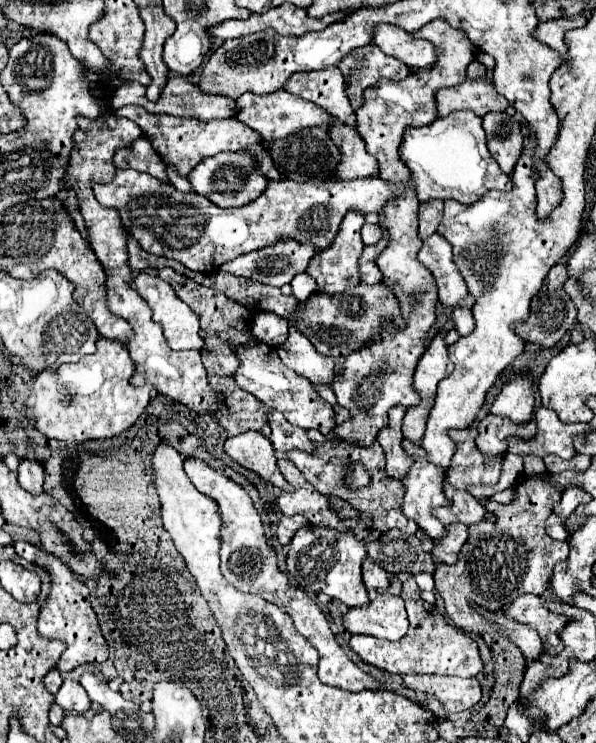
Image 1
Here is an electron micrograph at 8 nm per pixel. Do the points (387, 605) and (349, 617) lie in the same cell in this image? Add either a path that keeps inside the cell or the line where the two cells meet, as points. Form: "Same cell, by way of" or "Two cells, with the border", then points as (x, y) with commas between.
Same cell, by way of (370, 615)

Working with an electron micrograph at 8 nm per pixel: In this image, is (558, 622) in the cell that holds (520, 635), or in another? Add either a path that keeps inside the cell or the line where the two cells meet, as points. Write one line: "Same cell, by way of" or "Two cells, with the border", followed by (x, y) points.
Two cells, with the border (503, 611), (507, 617), (523, 622), (523, 625), (535, 628), (541, 638), (544, 652)

